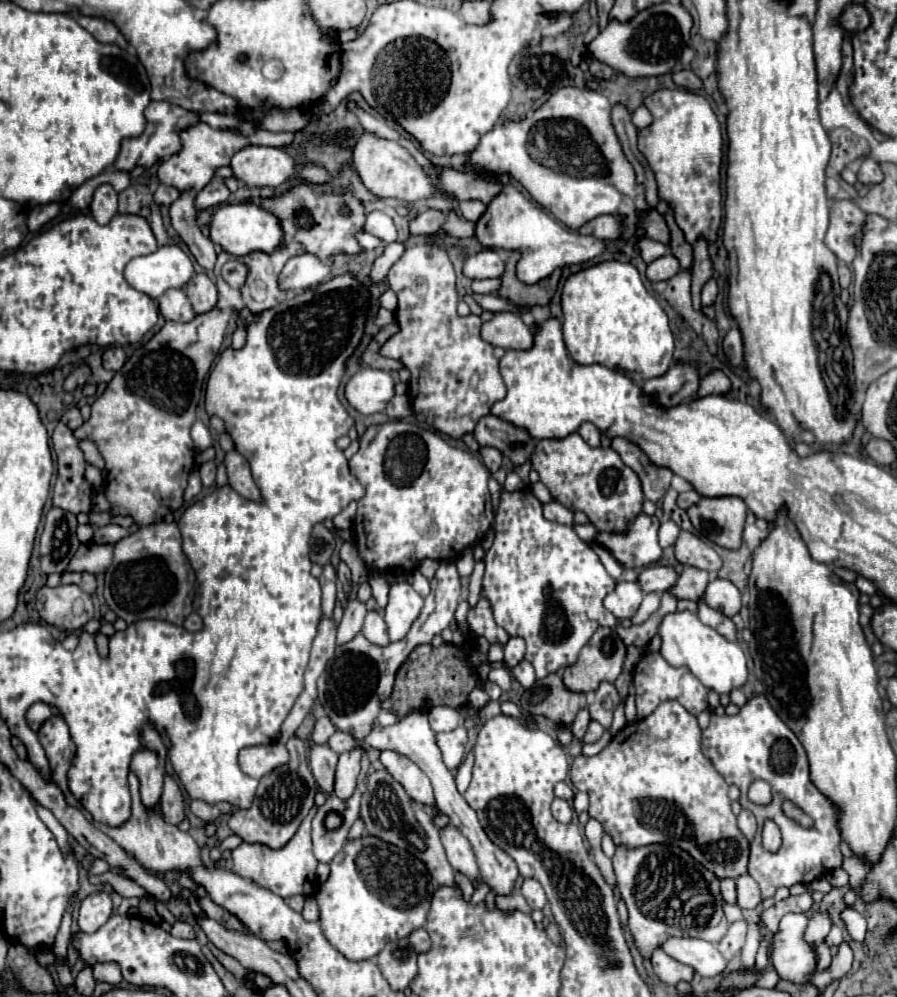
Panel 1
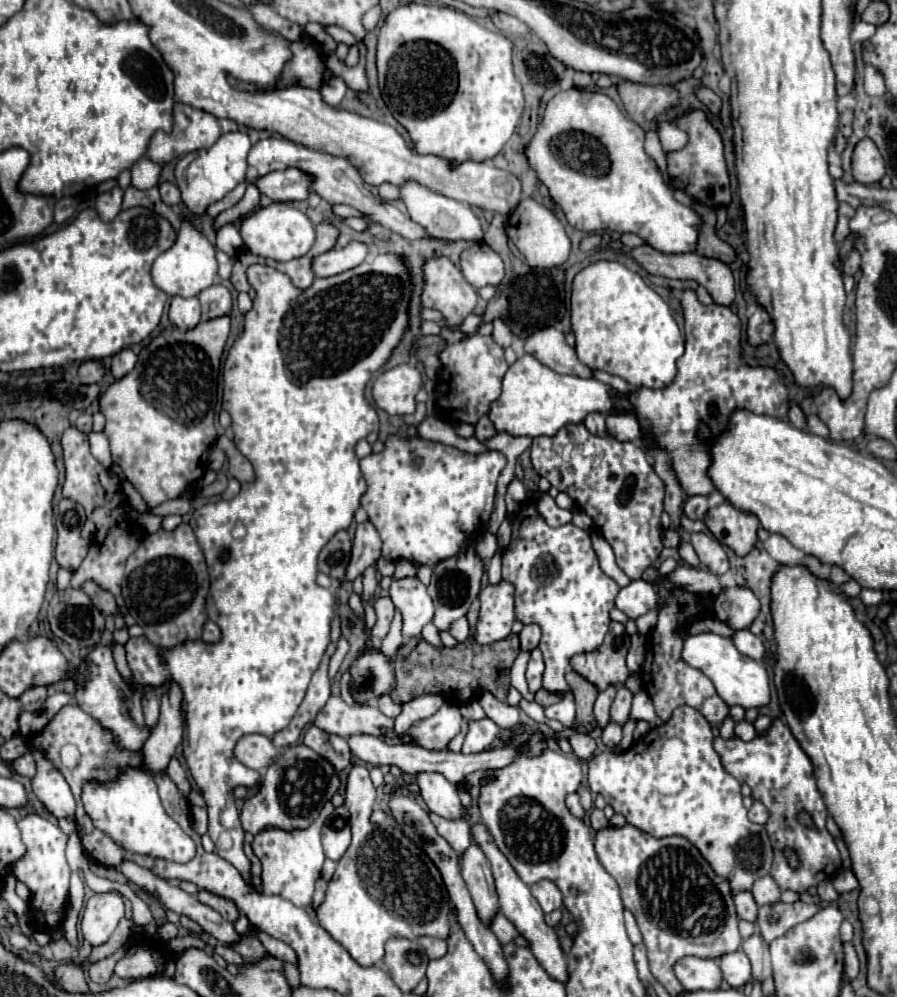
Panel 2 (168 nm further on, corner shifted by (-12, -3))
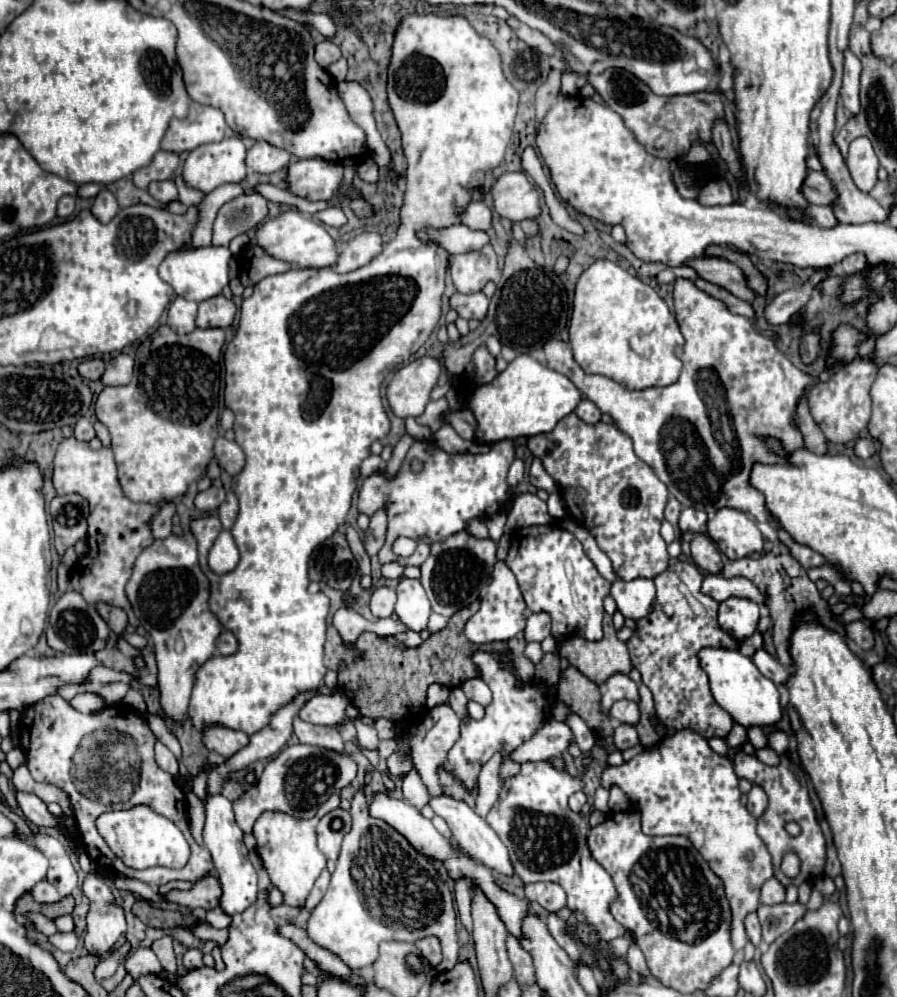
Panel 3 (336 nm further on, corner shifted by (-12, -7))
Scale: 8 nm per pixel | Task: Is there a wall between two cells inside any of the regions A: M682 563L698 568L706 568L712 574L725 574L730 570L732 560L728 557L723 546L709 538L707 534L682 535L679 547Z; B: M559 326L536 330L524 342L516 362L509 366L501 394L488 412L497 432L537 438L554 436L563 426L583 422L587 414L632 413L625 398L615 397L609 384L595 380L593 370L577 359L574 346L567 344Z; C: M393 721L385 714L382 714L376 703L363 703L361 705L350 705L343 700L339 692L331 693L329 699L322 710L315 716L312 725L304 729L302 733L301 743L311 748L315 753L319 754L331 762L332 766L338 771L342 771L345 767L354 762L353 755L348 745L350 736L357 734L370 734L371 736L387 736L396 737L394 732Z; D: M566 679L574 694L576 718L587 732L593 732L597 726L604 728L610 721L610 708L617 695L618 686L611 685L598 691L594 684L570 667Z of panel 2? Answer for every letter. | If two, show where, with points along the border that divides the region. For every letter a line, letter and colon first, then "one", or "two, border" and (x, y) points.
A: two, border (690, 535), (689, 542), (701, 566)
B: two, border (523, 353), (534, 355), (542, 363), (559, 373), (593, 378)
C: two, border (312, 725), (317, 725), (328, 733), (335, 733), (347, 739)
D: two, border (598, 691), (593, 703), (593, 715), (598, 725)

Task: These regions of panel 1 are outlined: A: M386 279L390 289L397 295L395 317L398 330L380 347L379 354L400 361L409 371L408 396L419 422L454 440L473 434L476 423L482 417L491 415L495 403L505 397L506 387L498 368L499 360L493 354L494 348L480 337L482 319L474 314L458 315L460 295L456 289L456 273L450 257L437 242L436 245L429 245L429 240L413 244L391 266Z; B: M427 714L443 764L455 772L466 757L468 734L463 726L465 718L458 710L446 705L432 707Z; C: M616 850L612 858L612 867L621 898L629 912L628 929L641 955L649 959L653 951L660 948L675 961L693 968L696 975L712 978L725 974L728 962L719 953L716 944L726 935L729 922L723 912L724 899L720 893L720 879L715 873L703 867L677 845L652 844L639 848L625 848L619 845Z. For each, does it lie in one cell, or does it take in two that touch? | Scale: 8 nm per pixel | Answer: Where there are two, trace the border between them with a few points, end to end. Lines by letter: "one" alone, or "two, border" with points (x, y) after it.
A: one
B: two, border (462, 723), (451, 730), (434, 732)
C: two, border (715, 944), (698, 937), (668, 937), (660, 947)

